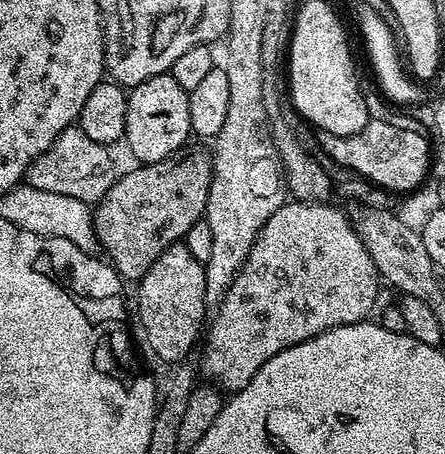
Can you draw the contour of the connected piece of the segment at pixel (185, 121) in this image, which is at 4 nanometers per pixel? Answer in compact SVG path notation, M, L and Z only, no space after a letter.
M171 72L159 73L131 86L122 141L123 144L128 144L128 149L137 157L137 162L153 165L169 160L185 148L184 140L192 133L188 95L186 90L178 87L178 83L174 83Z

